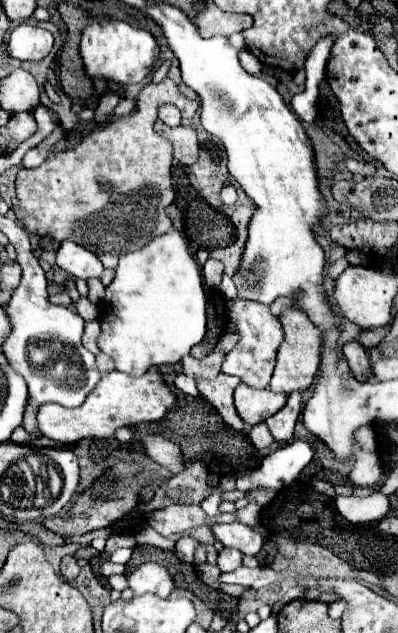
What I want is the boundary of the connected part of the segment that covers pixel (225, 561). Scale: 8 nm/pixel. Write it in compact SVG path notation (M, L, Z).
M223 549L217 557L217 567L221 569L221 572L232 572L241 567L241 559L243 559L243 553L239 551L233 551L233 549Z

